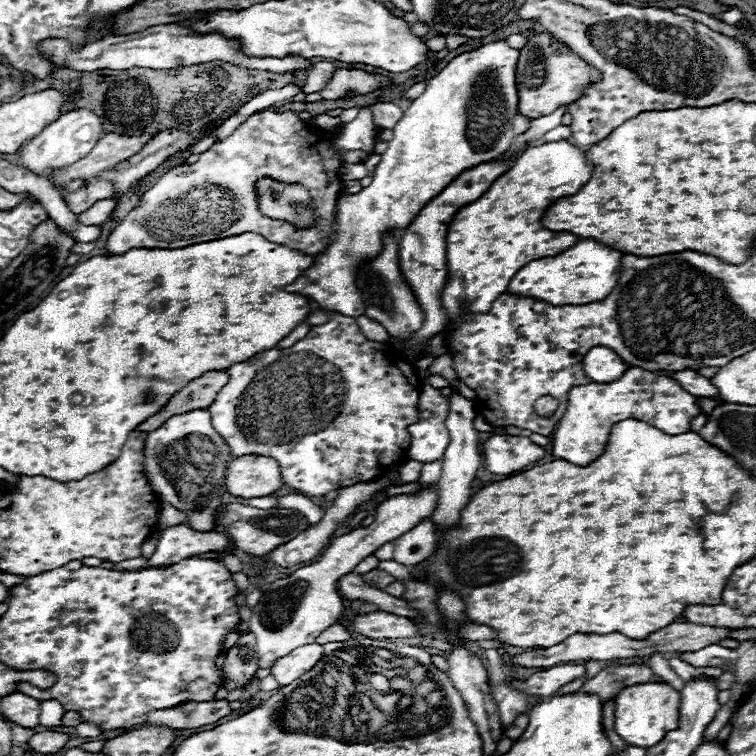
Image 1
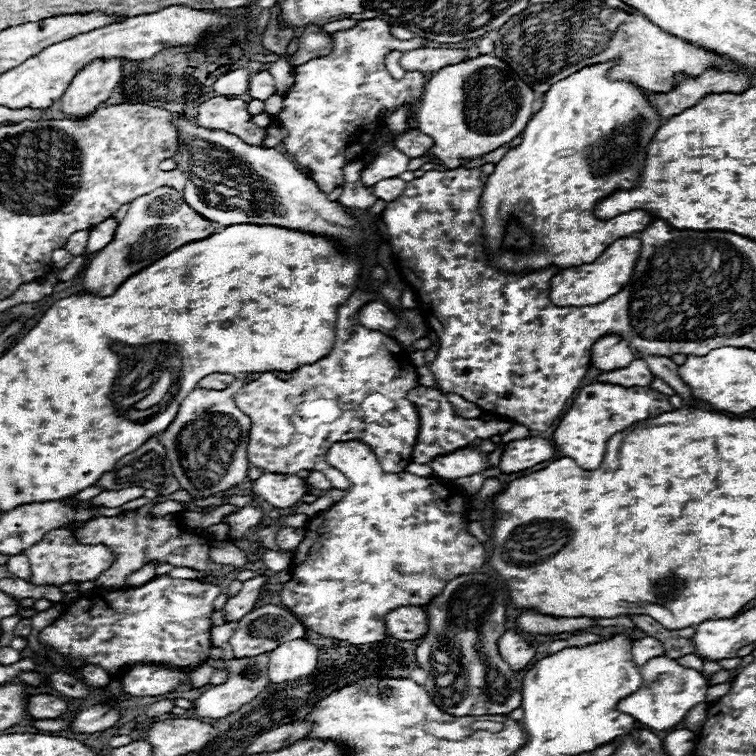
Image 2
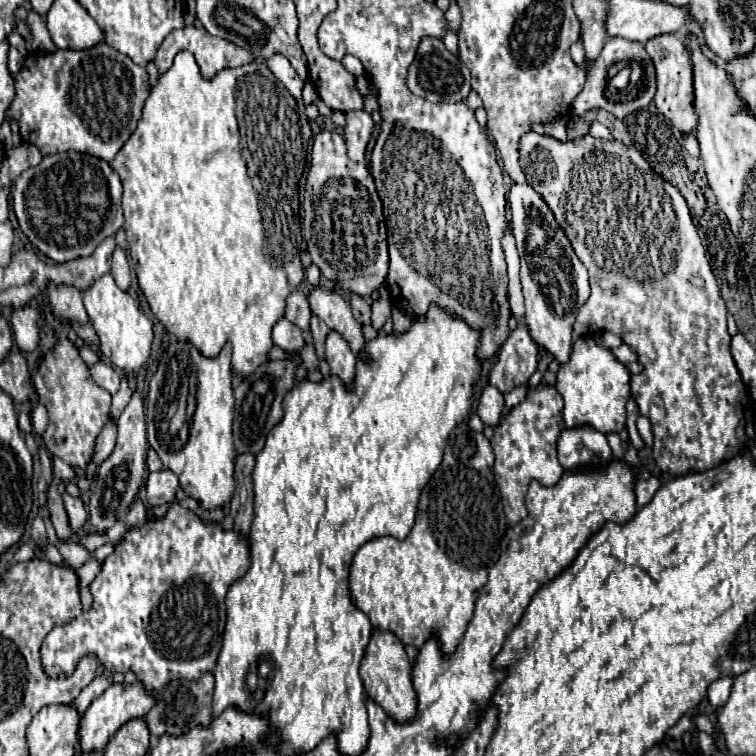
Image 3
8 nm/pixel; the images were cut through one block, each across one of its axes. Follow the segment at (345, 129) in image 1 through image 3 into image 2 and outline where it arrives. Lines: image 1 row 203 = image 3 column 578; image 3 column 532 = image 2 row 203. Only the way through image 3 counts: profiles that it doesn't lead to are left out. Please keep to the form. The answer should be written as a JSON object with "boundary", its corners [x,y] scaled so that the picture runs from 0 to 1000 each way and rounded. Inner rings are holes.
{"boundary":[[[212,246],[172,270],[172,278],[159,294],[151,317],[119,341],[122,347],[111,360],[111,384],[132,392],[151,389],[164,370],[185,360],[190,352],[198,352],[201,347],[217,341],[220,336],[249,320],[275,315],[286,307],[286,296],[272,291],[243,262],[238,262],[235,251],[225,246]]]}

